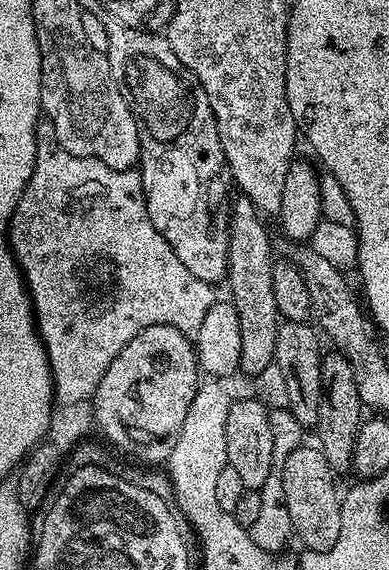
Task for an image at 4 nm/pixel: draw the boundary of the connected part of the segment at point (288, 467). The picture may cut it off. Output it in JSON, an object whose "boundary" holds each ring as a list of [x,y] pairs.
{"boundary":[[[303,446],[292,450],[288,458],[284,458],[284,466],[280,469],[284,482],[284,502],[288,502],[288,514],[292,514],[292,526],[294,536],[302,539],[302,548],[311,552],[327,552],[335,544],[336,538],[340,538],[340,506],[342,496],[340,488],[334,485],[336,473],[328,466],[324,454],[316,446]]]}

